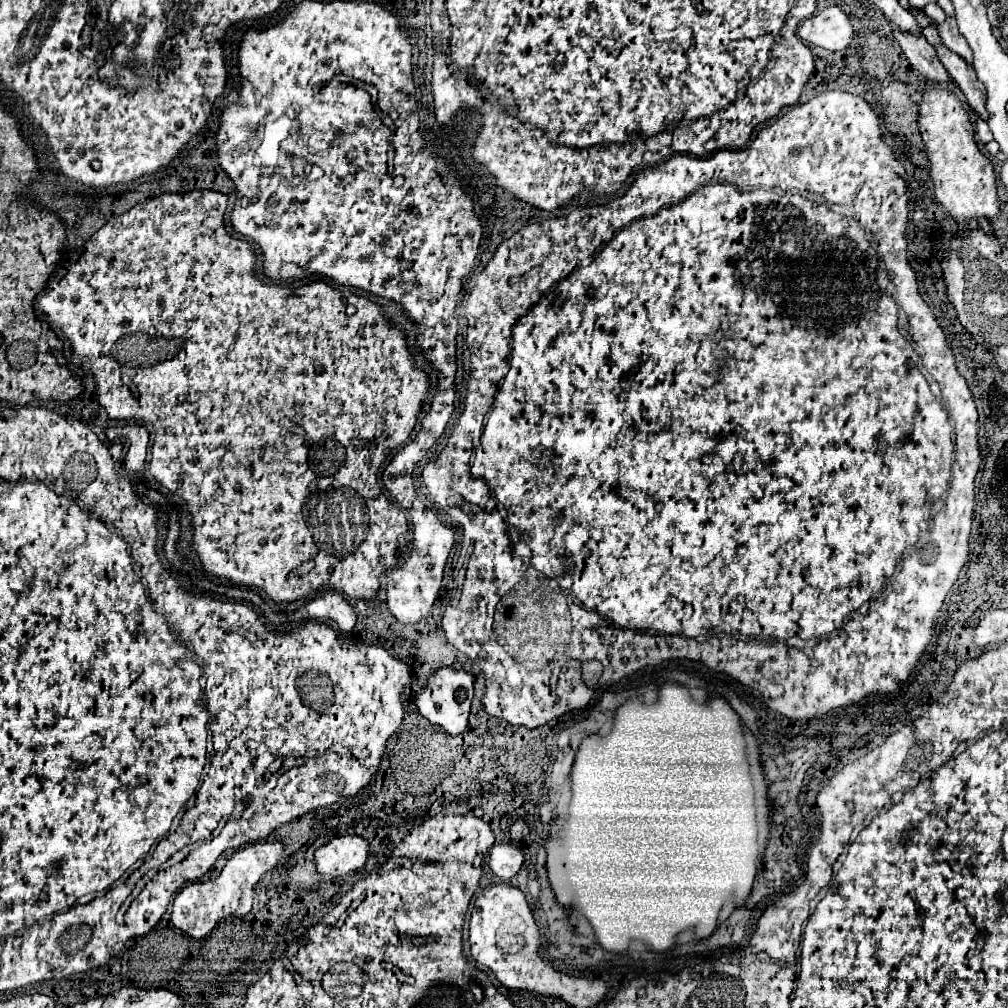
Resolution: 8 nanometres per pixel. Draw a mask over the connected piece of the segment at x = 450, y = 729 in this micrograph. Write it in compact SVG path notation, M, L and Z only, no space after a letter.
M440 668L428 680L428 686L416 696L416 706L418 706L420 714L424 718L428 718L432 724L438 724L448 734L458 736L468 728L472 694L474 694L474 676L472 674L468 674L464 670L454 670L454 668Z

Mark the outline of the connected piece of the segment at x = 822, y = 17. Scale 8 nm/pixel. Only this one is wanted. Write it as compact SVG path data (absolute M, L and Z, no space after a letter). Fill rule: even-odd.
M834 6L804 20L798 30L798 36L800 40L820 48L844 50L854 38L854 28L850 24L850 18Z

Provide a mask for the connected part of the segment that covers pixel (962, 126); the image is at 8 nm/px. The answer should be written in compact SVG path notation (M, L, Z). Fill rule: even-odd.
M926 88L926 96L920 104L920 116L918 116L918 126L922 132L922 140L928 148L928 158L932 162L930 176L934 180L936 188L936 200L950 212L950 216L966 230L970 230L974 224L978 224L980 218L984 220L998 220L1000 216L1000 200L996 196L996 176L994 176L994 166L988 156L984 156L974 140L974 128L972 122L962 108L962 102L952 96L948 90L942 88Z

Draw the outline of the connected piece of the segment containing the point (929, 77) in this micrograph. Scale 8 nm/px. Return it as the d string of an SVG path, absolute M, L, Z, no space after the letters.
M892 26L894 38L900 42L906 58L916 68L916 72L930 84L954 84L946 68L940 64L936 50L932 44L926 42L924 36L914 36L910 32L900 32L896 26Z

